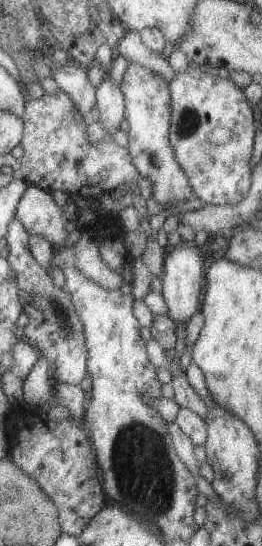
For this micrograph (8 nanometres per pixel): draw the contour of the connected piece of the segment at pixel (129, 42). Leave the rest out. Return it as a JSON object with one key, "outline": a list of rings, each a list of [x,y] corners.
{"outline":[[[130,30],[126,32],[115,47],[116,55],[122,55],[130,64],[146,66],[150,71],[162,76],[171,82],[176,77],[176,72],[170,67],[168,60],[162,53],[151,50],[141,40],[140,31]]]}

